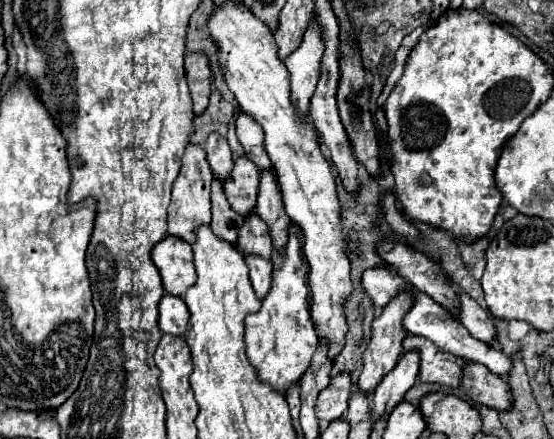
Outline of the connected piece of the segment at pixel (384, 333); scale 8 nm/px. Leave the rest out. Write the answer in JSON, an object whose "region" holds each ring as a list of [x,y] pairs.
{"region":[[[398,295],[398,299],[390,299],[390,303],[382,309],[382,313],[378,317],[374,317],[372,339],[370,339],[368,349],[364,351],[364,369],[358,379],[358,387],[362,391],[372,391],[374,387],[378,387],[382,377],[386,373],[390,373],[394,369],[394,365],[398,363],[398,359],[402,355],[402,339],[406,337],[406,331],[402,327],[402,315],[406,315],[406,311],[410,311],[410,303],[414,303],[414,299],[410,299],[410,295]]]}

